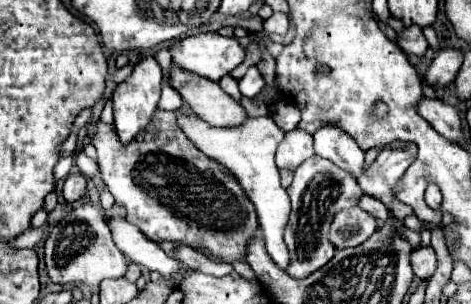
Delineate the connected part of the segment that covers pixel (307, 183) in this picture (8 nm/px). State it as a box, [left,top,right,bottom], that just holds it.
[285,156,363,278]

